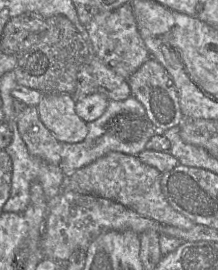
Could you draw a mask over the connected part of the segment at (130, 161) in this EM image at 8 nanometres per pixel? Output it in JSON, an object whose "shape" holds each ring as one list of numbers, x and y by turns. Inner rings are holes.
{"shape":[[109,152,91,164,64,176,62,191,86,195,97,195,123,204,143,217,161,224,181,229,191,229,195,223,176,211,165,198,160,184,161,172,142,163,137,156,120,152]]}

